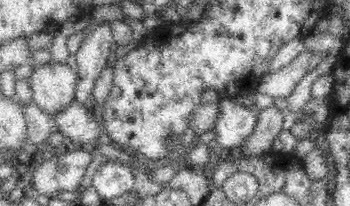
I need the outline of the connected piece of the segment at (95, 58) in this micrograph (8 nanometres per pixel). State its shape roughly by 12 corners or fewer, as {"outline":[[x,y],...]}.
{"outline":[[110,24],[92,30],[74,55],[75,100],[87,107],[112,60]]}

